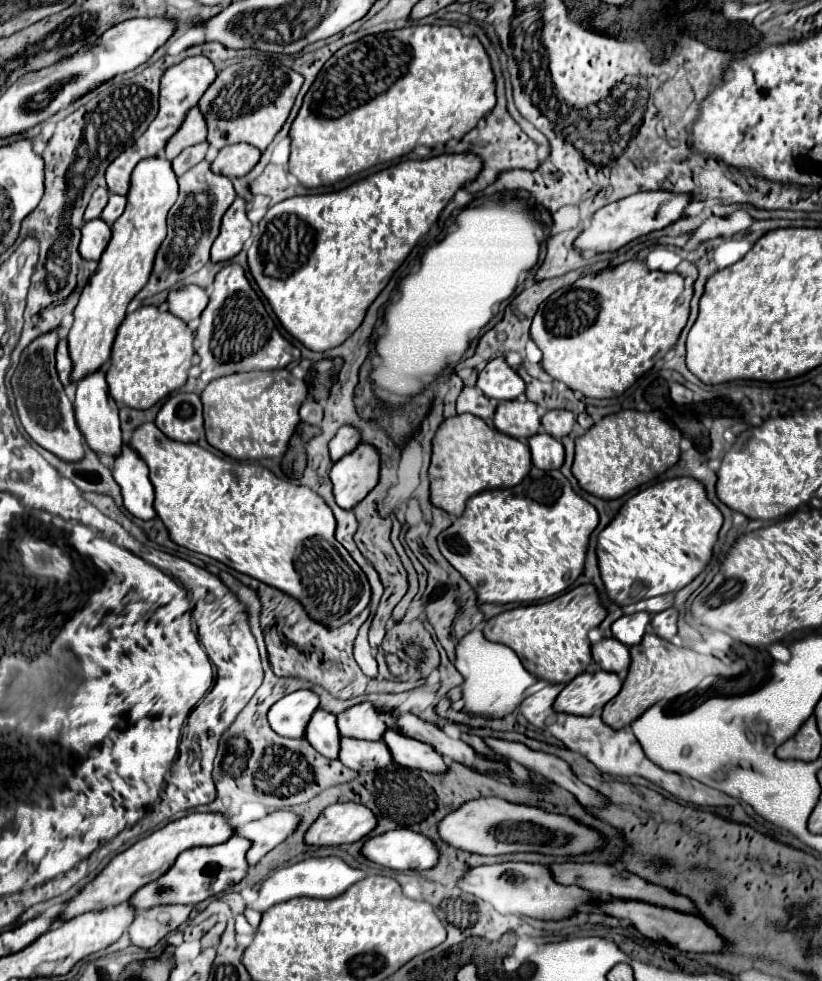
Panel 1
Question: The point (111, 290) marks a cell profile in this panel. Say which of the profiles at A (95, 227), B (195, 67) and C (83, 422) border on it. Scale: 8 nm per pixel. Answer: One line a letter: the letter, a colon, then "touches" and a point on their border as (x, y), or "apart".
A: touches (107, 244)
B: touches (133, 170)
C: touches (87, 374)

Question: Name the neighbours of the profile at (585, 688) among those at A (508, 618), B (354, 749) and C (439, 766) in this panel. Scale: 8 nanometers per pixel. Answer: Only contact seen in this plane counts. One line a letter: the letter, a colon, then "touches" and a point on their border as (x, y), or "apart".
A: touches (576, 676)
B: apart
C: apart

